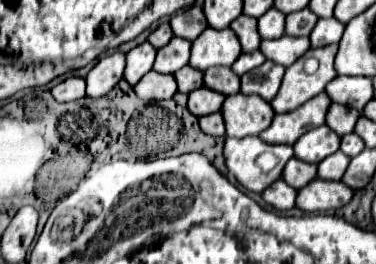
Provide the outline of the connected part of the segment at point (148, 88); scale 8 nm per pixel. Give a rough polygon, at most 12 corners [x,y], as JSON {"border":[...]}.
{"border":[[148,72],[134,84],[144,102],[168,100],[176,92],[172,74]]}

